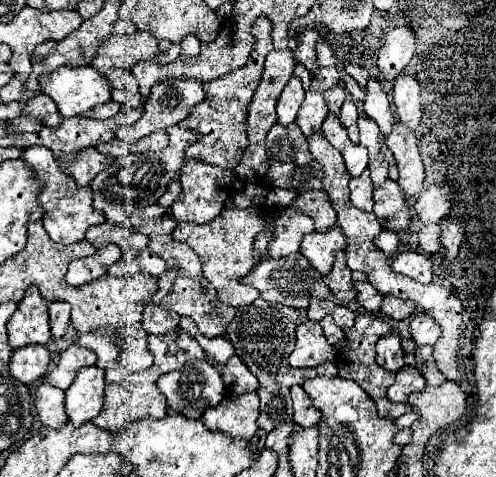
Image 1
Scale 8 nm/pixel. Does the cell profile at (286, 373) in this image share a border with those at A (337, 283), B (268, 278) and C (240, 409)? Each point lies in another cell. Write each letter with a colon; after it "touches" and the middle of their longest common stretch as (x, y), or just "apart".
A: apart
B: touches (279, 303)
C: touches (259, 409)

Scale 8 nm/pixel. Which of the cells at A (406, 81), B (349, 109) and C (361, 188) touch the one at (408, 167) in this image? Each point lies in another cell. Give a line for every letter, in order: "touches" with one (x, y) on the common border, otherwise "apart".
A: touches (406, 125)
B: apart
C: apart

